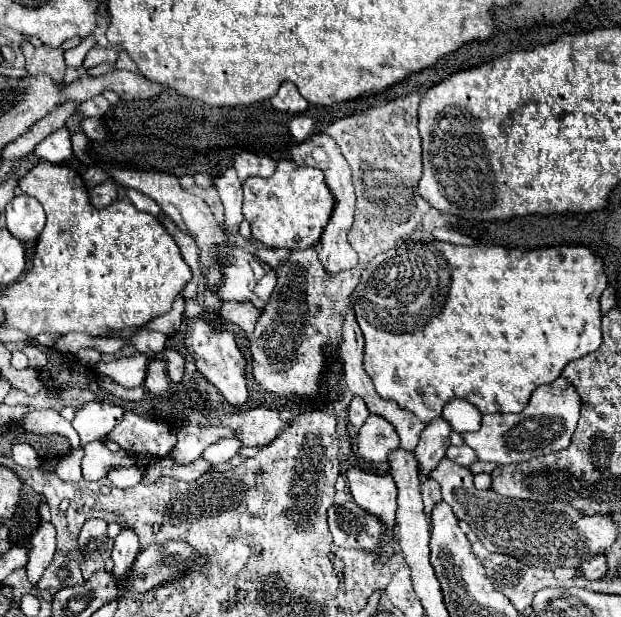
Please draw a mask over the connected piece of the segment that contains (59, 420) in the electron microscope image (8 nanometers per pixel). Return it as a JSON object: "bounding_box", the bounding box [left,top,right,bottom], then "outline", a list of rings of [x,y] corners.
{"bounding_box":[19,409,80,449],"outline":[[[51,409],[32,411],[19,421],[19,425],[25,427],[27,431],[33,431],[33,433],[39,433],[39,435],[59,433],[59,435],[69,439],[73,449],[77,449],[80,445],[79,435],[71,427],[71,423],[65,421],[57,411]]]}

